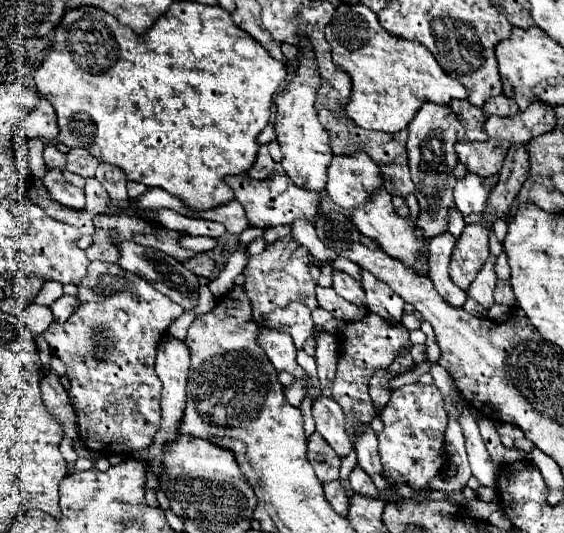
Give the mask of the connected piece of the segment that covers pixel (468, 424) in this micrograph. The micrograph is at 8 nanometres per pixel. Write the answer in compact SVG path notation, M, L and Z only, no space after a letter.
M464 403L464 409L458 417L464 437L466 437L466 451L472 475L478 479L478 483L482 487L494 487L496 485L496 467L482 443L480 431L478 431L478 423L472 415L472 407L468 403Z

